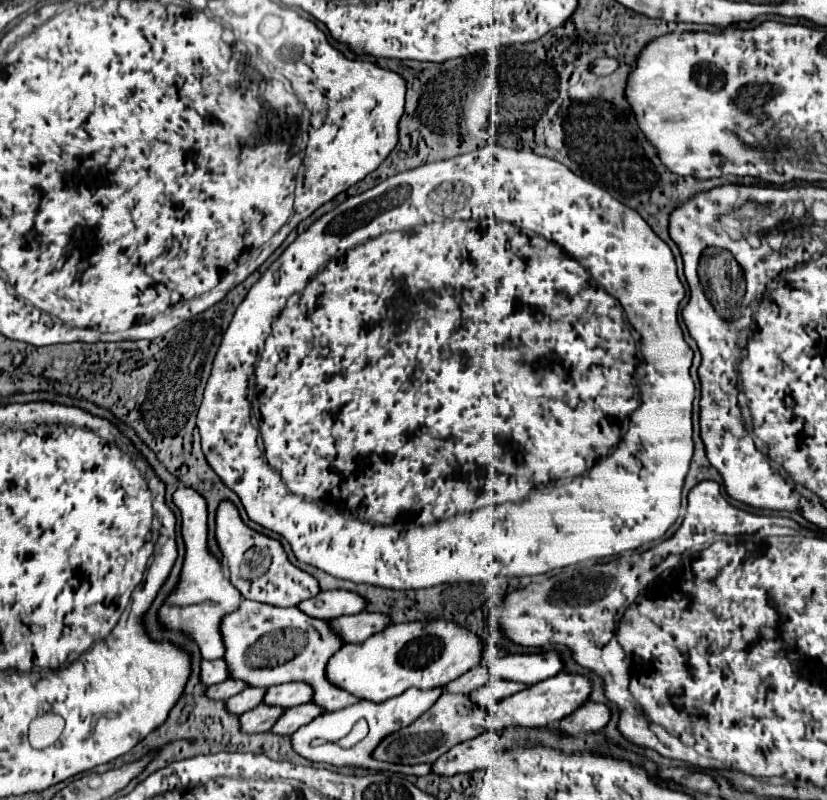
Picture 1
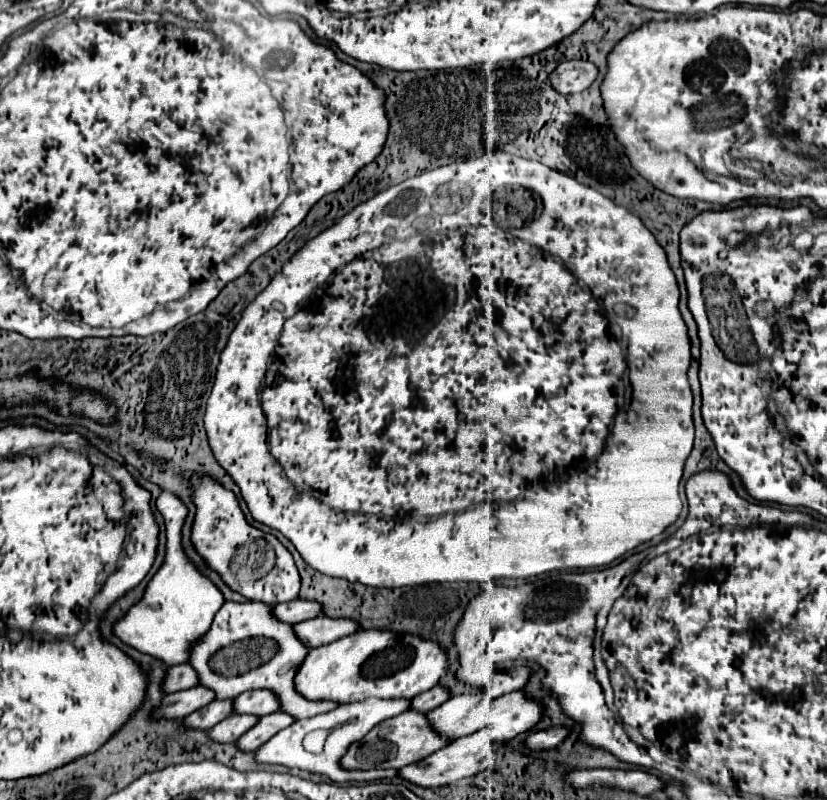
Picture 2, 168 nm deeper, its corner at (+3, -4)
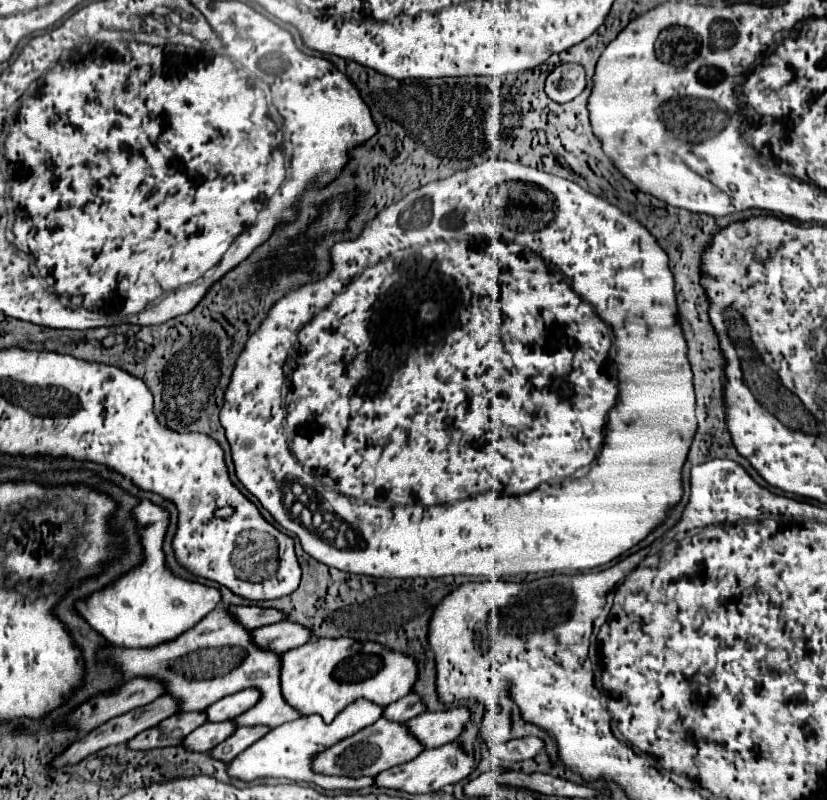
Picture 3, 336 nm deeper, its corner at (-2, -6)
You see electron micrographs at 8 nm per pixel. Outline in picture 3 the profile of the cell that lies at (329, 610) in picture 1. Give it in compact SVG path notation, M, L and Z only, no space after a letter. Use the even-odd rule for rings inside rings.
M228 606L226 608L230 612L230 616L234 616L234 620L238 620L238 624L242 624L246 630L252 628L260 628L266 624L274 624L280 620L286 620L286 616L282 612L276 612L274 608L258 608L258 606Z

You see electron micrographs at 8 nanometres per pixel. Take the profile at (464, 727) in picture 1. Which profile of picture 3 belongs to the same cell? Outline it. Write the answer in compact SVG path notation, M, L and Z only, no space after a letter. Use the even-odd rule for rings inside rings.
M380 718L376 724L370 724L358 730L354 736L348 736L346 740L340 740L338 744L332 744L330 748L318 752L318 756L314 756L312 768L314 772L322 772L326 776L350 776L350 778L376 776L386 768L392 768L416 758L422 750L424 746L418 744L418 740L408 734L404 724Z

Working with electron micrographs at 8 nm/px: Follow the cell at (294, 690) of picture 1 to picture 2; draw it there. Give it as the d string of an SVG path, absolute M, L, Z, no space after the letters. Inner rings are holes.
M249 690L235 698L233 710L237 714L265 716L281 710L281 706L277 702L277 694L271 694L271 690Z

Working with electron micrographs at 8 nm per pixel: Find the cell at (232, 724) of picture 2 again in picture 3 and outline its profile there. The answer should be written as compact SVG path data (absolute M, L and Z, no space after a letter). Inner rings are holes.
M206 722L198 726L198 730L190 732L190 736L186 736L186 742L182 744L186 744L186 748L194 748L194 752L208 752L210 748L226 740L234 730L236 726L230 722L218 722L218 724Z

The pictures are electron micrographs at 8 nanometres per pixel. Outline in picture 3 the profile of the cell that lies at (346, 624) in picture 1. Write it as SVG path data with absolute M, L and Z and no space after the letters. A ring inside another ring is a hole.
M282 620L278 624L268 624L268 626L250 630L250 638L258 648L282 654L286 650L298 648L300 644L306 644L310 640L310 632L300 624Z

